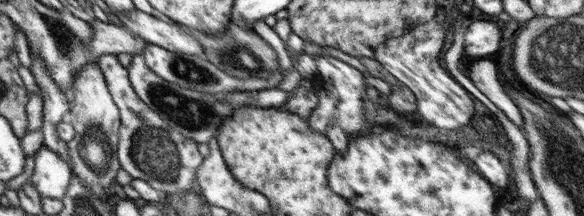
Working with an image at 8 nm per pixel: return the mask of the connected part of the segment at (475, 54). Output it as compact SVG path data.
M476 20L472 22L464 34L463 51L470 60L492 56L500 49L502 31L494 22Z

